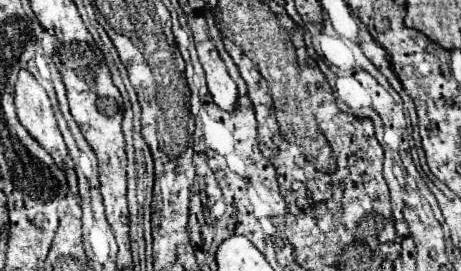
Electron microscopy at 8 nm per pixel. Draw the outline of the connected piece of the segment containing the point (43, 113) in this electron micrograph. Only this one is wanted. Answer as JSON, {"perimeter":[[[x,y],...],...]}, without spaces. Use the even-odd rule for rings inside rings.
{"perimeter":[[[26,69],[20,71],[16,81],[16,111],[20,123],[26,131],[54,157],[54,161],[64,169],[68,147],[58,129],[52,103],[44,87]]]}

